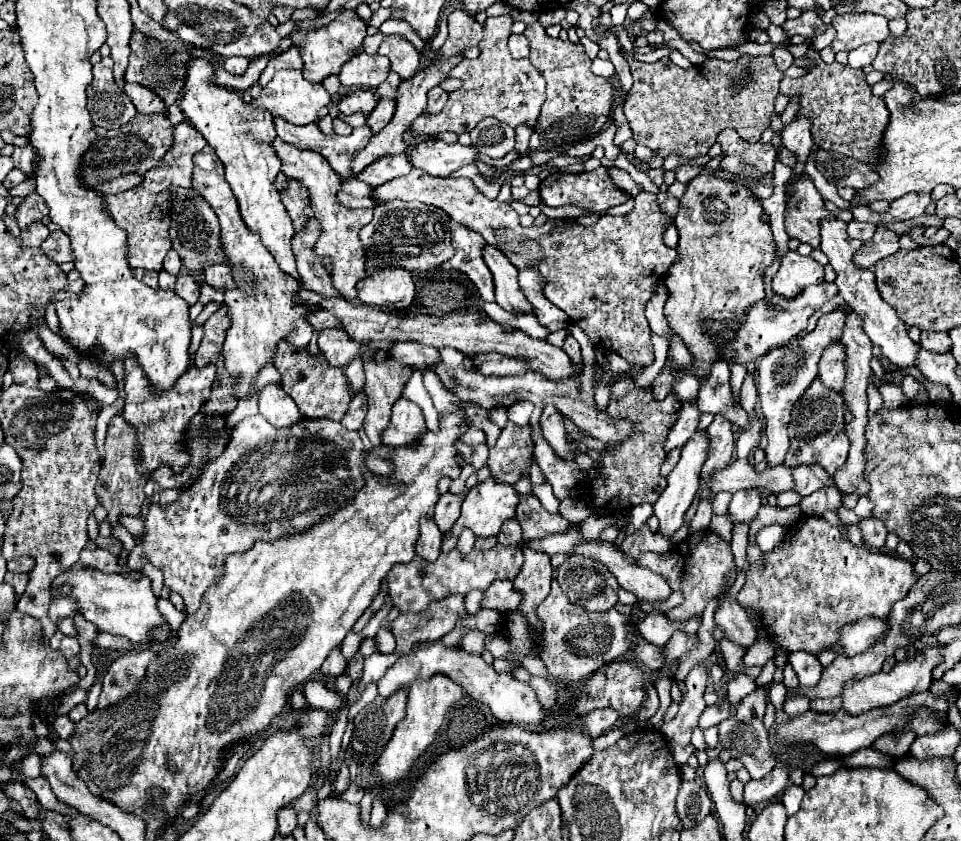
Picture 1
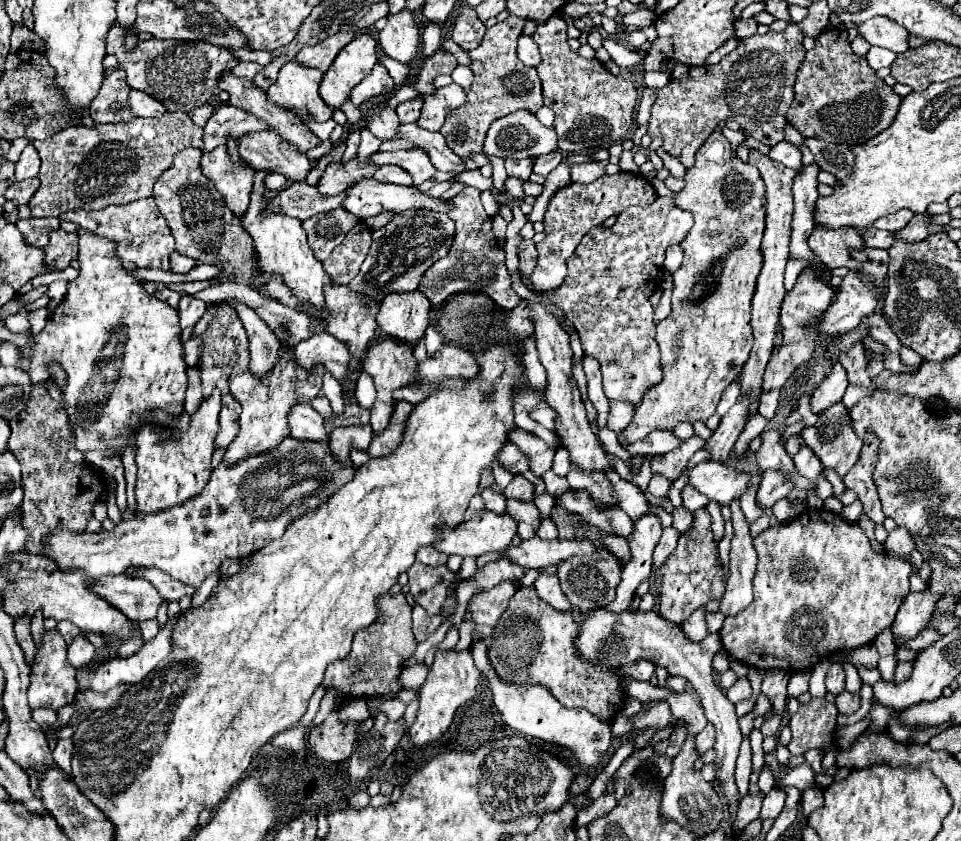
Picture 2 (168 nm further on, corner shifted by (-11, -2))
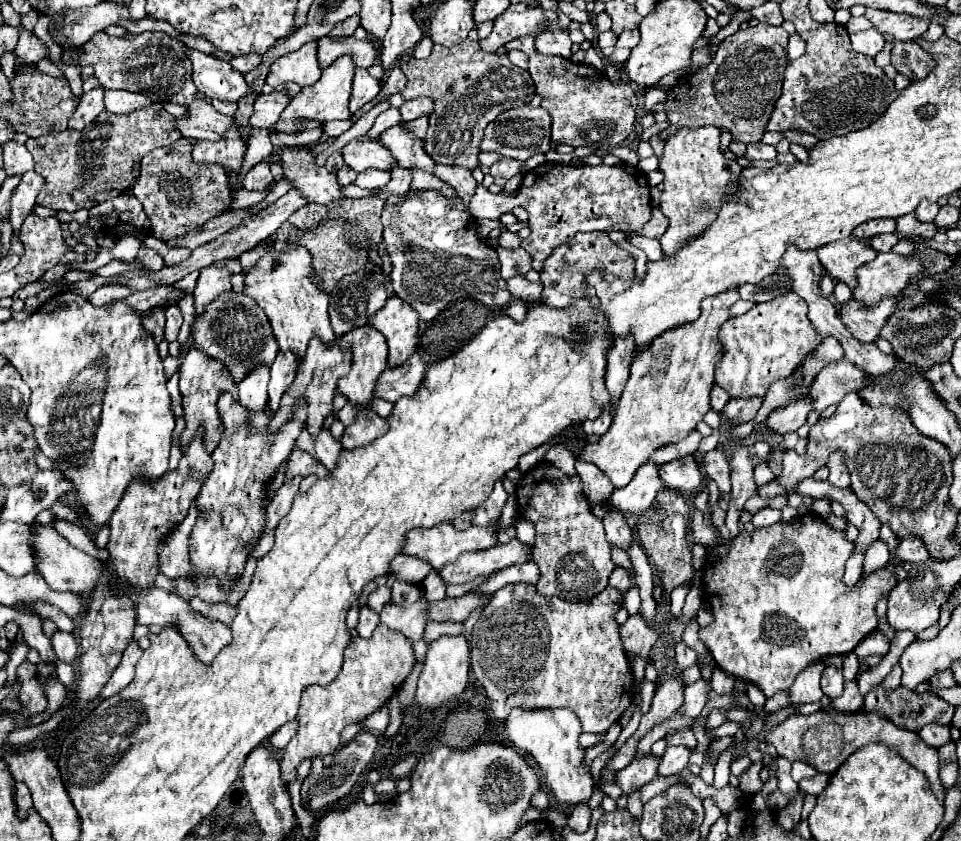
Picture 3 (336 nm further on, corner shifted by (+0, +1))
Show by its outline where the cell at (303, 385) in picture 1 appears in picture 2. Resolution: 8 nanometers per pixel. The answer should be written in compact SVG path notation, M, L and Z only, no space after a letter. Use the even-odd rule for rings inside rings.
M347 404L343 416L335 416L325 422L327 422L329 432L333 432L339 426L367 426L369 424L369 410L365 410L357 404Z

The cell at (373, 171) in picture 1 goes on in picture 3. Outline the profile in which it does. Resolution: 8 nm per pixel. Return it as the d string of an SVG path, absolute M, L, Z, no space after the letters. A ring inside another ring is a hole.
M366 169L366 171L358 173L354 183L362 189L380 189L380 187L390 183L390 173L382 171L382 169L378 169L378 171L376 169Z

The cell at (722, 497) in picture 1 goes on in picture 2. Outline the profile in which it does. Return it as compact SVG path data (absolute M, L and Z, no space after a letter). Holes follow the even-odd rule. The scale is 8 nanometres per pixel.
M739 500L731 502L731 522L735 528L735 536L731 542L731 554L729 554L729 580L727 588L721 600L721 612L725 616L735 616L747 604L753 600L751 592L751 580L755 576L755 566L757 566L757 554L749 536L749 524L741 512Z

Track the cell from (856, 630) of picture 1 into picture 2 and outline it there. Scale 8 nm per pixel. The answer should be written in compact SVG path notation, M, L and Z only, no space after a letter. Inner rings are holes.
M929 582L927 588L921 592L909 592L905 602L899 606L897 618L891 626L895 638L915 638L923 628L927 628L935 604L941 600L941 594L931 594L929 592Z

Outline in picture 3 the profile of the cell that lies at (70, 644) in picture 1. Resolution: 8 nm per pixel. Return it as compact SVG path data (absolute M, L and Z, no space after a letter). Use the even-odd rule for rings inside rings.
M58 631L54 637L52 637L52 647L54 647L54 653L60 661L64 663L74 663L76 661L76 653L78 653L78 643L74 639L72 633L62 633Z

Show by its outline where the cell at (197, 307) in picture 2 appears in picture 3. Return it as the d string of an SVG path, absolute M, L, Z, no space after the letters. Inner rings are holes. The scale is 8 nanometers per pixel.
M172 305L172 307L166 309L166 331L164 331L164 337L168 341L174 341L178 337L182 321L184 321L184 317L182 317L182 311L180 311L178 305Z

